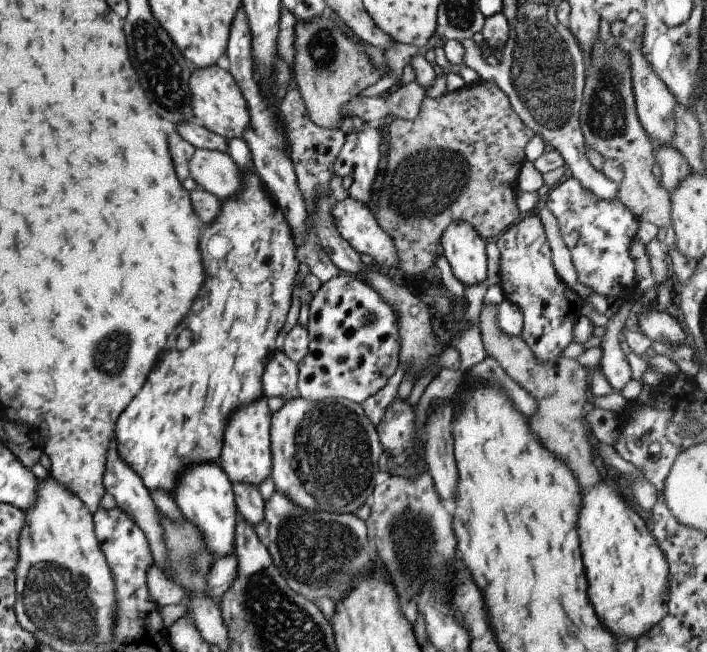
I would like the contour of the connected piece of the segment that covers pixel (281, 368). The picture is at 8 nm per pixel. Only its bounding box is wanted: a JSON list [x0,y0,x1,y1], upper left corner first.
[262,351,299,404]

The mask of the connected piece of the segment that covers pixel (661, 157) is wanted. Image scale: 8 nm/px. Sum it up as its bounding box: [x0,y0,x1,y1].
[654,146,691,195]

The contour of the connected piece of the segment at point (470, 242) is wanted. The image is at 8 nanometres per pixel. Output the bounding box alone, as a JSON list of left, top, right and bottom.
[441,220,487,288]

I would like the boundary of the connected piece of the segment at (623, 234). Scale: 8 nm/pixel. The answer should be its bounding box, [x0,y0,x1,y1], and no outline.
[546,177,640,300]

